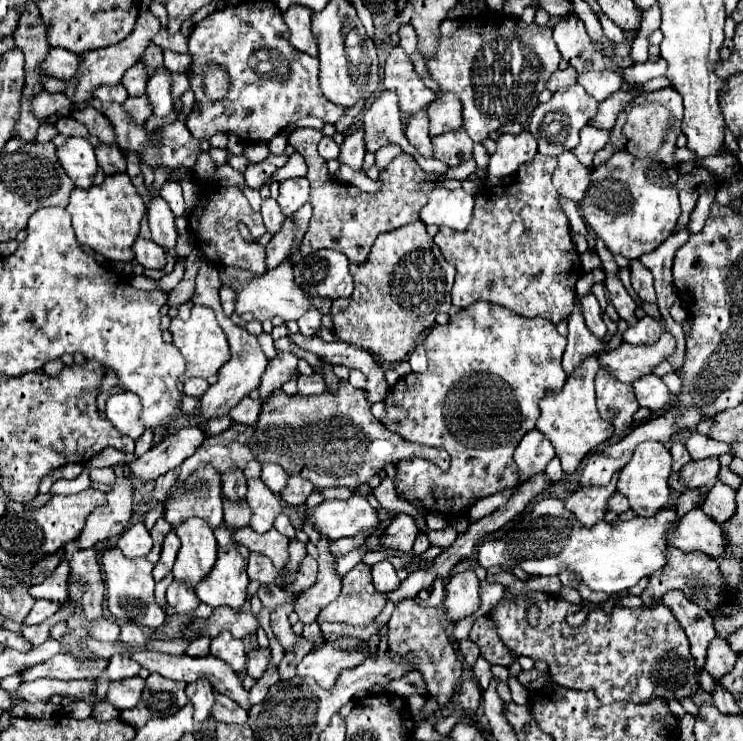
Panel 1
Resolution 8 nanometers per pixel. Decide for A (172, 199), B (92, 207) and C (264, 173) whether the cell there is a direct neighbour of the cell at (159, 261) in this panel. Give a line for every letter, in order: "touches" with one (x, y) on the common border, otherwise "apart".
A: apart
B: touches (133, 248)
C: apart

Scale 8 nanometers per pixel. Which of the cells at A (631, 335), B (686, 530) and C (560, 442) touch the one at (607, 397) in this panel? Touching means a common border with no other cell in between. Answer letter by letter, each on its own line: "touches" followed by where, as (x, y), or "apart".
A: apart
B: apart
C: touches (597, 406)

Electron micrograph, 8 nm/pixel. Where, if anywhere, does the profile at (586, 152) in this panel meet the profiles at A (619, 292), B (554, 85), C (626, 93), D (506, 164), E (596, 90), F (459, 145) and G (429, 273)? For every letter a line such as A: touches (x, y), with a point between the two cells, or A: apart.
A: apart
B: apart
C: touches (599, 128)
D: apart
E: apart
F: apart
G: apart

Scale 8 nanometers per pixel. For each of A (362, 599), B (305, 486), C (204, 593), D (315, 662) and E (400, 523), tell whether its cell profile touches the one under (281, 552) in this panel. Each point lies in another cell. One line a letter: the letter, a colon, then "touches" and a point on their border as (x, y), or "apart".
A: apart
B: apart
C: touches (239, 542)
D: apart
E: apart

